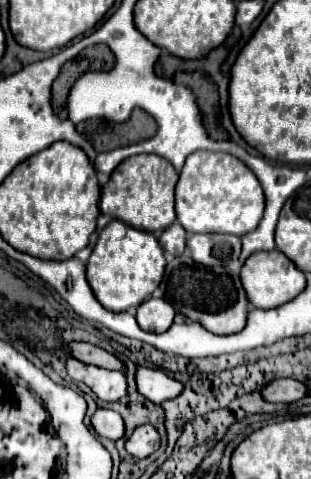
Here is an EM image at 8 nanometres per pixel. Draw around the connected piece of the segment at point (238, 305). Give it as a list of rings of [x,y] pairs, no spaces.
[[[184,253],[168,261],[164,283],[166,283],[166,297],[174,305],[174,309],[184,313],[192,321],[198,321],[210,333],[230,335],[244,329],[244,321],[248,315],[248,299],[242,289],[238,273],[224,267],[208,269],[204,265],[196,265],[196,261],[192,261],[192,257]]]

